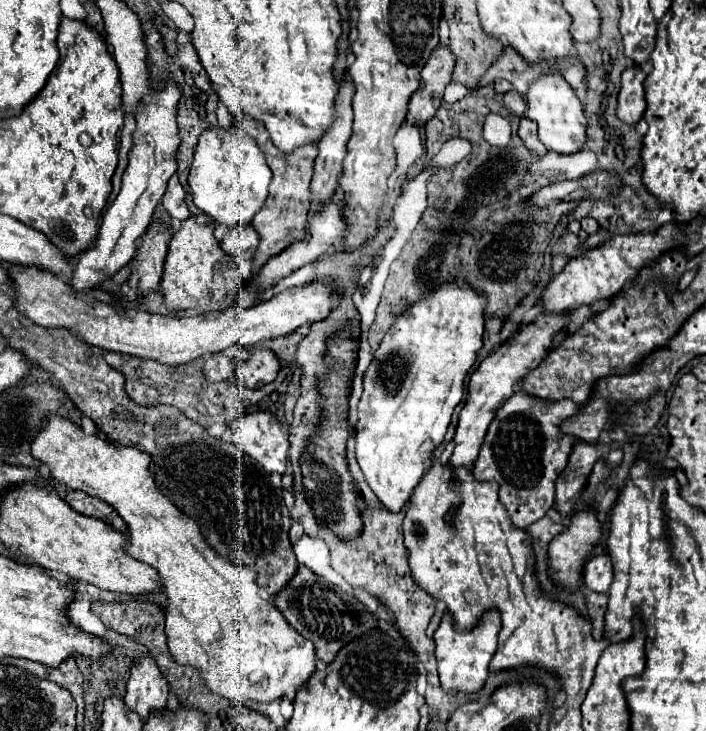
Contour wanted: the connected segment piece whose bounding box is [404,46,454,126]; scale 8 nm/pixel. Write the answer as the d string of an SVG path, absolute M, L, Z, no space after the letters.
M438 46L432 58L422 68L422 80L418 90L412 94L406 114L406 124L426 124L438 110L444 88L450 84L450 74L454 66L454 56L448 46Z

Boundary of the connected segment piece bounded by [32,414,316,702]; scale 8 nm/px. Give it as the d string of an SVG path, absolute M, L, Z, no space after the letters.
M48 414L42 424L40 434L32 442L32 456L48 464L52 468L52 476L64 482L70 490L82 490L114 506L128 524L126 552L132 558L146 562L160 574L164 592L168 596L166 634L174 660L196 666L212 692L236 702L270 702L280 696L294 698L298 686L304 686L304 682L316 670L316 650L308 638L288 624L284 614L276 610L272 602L260 598L260 586L256 582L258 572L232 564L212 546L208 546L198 524L158 490L150 474L150 456L146 452L140 452L136 446L112 444L100 432L88 436L76 422L60 414Z

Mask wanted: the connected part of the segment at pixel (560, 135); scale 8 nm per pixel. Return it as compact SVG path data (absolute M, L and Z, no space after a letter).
M546 74L536 80L528 90L528 110L526 118L538 124L540 142L558 154L576 154L586 144L586 116L584 108L572 90L572 86L560 74Z

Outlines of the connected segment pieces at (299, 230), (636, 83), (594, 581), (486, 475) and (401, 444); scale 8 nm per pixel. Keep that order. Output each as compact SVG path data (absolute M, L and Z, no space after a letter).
M234 116L234 122L248 136L252 136L258 142L258 146L266 154L266 162L274 174L272 182L270 182L270 190L268 190L268 200L266 200L264 208L260 212L256 212L250 222L252 228L260 234L260 244L258 244L258 252L254 258L254 270L252 270L252 274L256 274L256 270L260 270L260 266L268 258L272 258L280 250L284 250L284 246L288 246L288 242L292 242L292 238L304 238L304 226L308 226L308 212L310 212L310 182L312 182L312 166L314 166L314 158L316 158L316 144L300 146L288 154L274 146L274 142L270 140L270 134L262 126L262 122L246 118L246 116Z
M636 64L628 66L622 72L622 90L618 94L618 118L628 124L636 124L646 110L644 80L646 74Z
M596 554L586 562L584 566L586 588L594 592L608 592L612 578L614 578L614 570L612 570L612 560L608 554Z
M518 390L504 402L488 426L488 434L472 474L478 482L494 480L500 486L498 500L506 508L514 526L524 530L552 508L554 482L568 464L568 454L576 444L576 438L560 430L560 422L572 418L578 412L580 404L572 400L550 402Z
M456 282L442 284L434 294L416 302L396 318L364 374L364 392L358 404L356 424L356 460L372 492L392 512L404 510L404 504L428 470L434 450L446 436L452 412L464 394L466 374L482 348L484 306L486 302L476 288Z

